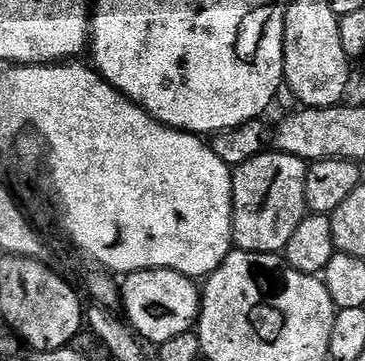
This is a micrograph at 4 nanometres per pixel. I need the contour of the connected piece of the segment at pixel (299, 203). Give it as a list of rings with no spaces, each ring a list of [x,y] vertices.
[[[262,152],[232,171],[233,176],[233,245],[236,249],[256,254],[281,254],[287,240],[306,216],[305,172],[307,164],[301,158],[280,152]]]

